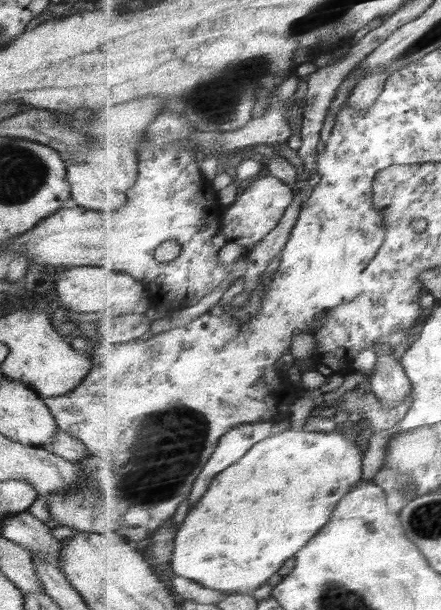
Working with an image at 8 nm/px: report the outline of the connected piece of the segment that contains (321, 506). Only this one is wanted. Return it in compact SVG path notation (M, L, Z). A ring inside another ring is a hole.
M300 428L270 437L254 445L246 458L216 478L212 490L190 515L177 534L173 575L201 582L223 592L254 594L280 572L286 560L294 558L333 519L340 502L363 481L365 447L340 432L310 432Z

